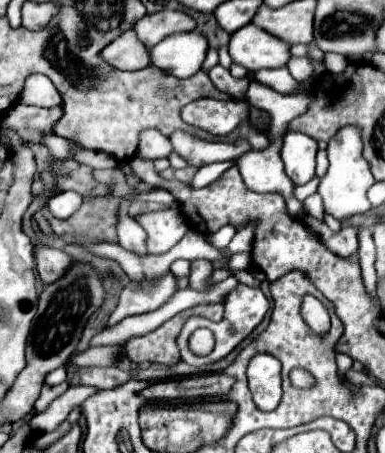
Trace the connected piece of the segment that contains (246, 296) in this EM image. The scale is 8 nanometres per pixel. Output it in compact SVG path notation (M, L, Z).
M237 285L235 293L231 293L231 295L227 297L227 301L225 301L225 319L223 319L223 325L209 325L209 329L211 329L213 335L215 335L215 349L213 349L209 355L205 355L205 357L195 355L195 353L189 349L187 339L189 339L189 335L193 333L193 329L197 329L197 325L187 325L187 327L183 327L181 337L179 337L179 341L177 341L177 343L179 343L179 349L181 349L181 359L183 359L185 363L193 365L193 367L203 367L203 365L209 365L209 363L215 363L215 361L227 357L227 355L263 321L263 317L265 317L267 311L269 311L269 301L267 301L267 297L263 295L261 289L247 287L247 285Z

